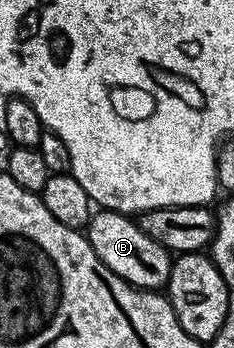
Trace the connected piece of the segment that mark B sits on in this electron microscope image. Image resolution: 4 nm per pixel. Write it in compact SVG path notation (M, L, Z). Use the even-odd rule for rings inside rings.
M97 209L86 227L86 237L90 248L122 280L138 290L160 292L167 287L172 271L173 255L158 240L150 240L146 232L142 232L139 221L117 210Z

